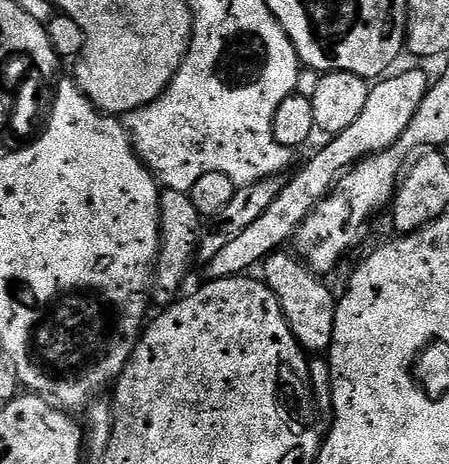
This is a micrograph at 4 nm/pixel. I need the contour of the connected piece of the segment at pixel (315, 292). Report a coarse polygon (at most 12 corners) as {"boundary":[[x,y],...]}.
{"boundary":[[299,257],[264,258],[262,280],[280,300],[301,349],[334,339],[337,294]]}

